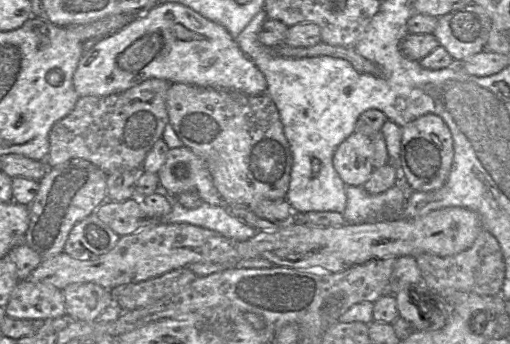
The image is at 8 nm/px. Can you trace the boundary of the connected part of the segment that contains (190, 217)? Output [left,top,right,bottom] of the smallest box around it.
[160,196,257,241]

